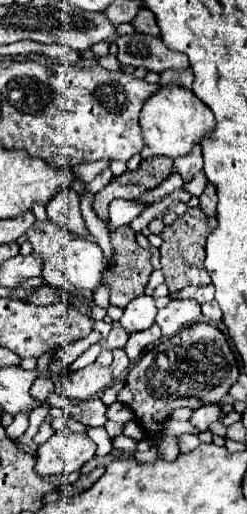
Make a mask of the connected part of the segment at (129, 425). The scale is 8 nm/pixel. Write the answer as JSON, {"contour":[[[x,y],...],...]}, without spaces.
{"contour":[[[131,420],[125,424],[122,434],[126,437],[139,441],[143,439],[144,432],[143,428],[141,431],[140,424],[138,424],[135,420]]]}

